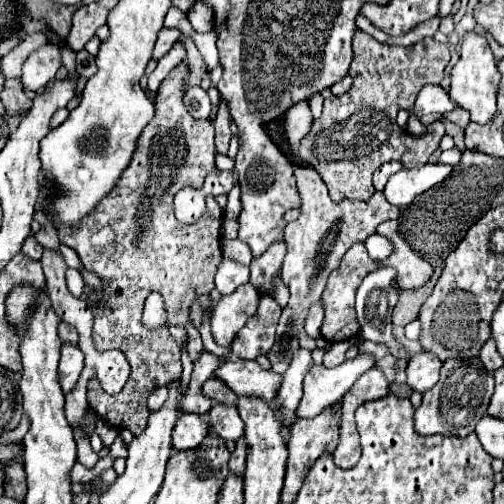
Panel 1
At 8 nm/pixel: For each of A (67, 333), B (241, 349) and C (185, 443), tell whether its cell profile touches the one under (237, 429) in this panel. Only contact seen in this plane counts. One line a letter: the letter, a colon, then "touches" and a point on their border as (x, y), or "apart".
A: apart
B: apart
C: touches (207, 423)

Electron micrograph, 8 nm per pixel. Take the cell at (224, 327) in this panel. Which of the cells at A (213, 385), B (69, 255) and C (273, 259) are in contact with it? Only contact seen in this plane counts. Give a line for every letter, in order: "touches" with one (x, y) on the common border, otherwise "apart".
A: apart
B: apart
C: touches (255, 287)

